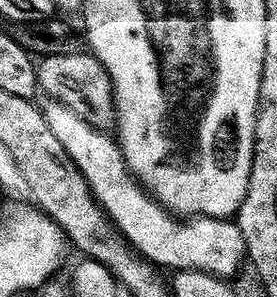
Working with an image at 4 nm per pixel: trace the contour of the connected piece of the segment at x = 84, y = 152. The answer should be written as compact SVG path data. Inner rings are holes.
M51 99L43 102L42 112L50 131L58 135L58 143L62 143L92 189L92 196L100 202L101 209L123 234L124 240L145 261L157 267L165 265L169 271L196 269L225 279L235 278L241 272L240 264L246 261L246 248L235 220L219 217L181 219L169 213L147 189L130 180L120 146L107 132L96 129L74 115L70 107Z

